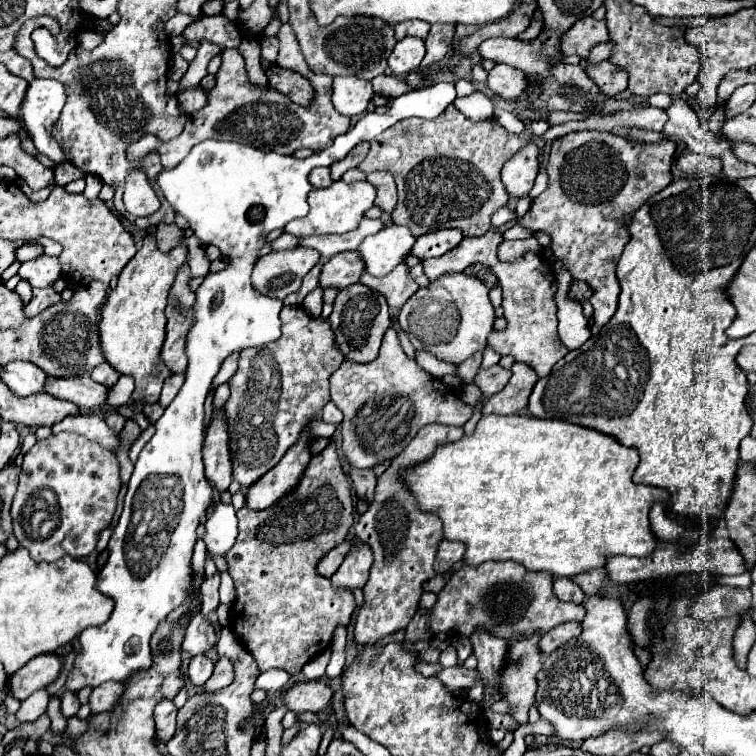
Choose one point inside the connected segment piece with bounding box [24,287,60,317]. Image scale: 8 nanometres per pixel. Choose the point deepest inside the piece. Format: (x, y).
(43, 298)

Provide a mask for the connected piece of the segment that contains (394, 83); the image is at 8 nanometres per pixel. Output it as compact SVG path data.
M380 75L380 77L374 77L372 79L372 87L374 87L374 93L376 95L382 95L382 97L400 97L402 93L406 91L412 91L416 87L410 87L408 81L404 77L386 77L386 75Z

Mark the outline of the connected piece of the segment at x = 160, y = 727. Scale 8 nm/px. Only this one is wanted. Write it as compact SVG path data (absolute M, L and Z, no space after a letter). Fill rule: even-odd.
M160 701L154 711L154 721L156 721L156 741L166 745L168 739L176 735L176 705L172 701Z

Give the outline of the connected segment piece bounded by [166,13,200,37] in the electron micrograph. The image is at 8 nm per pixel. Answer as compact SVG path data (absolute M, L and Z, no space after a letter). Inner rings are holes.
M176 13L176 15L166 23L166 33L168 33L170 37L180 35L186 25L190 25L192 21L198 21L198 19L200 19L200 17L186 17L186 13L184 13L184 15L182 15L182 13Z

